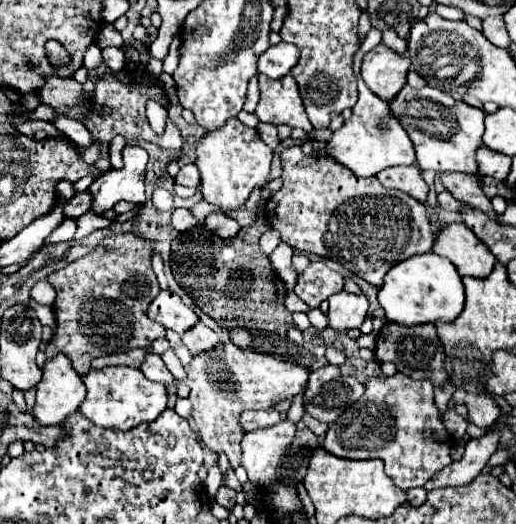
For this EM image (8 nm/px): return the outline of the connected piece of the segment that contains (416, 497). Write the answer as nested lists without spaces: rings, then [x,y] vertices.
[[[423,487],[411,489],[411,491],[407,491],[407,503],[409,503],[411,507],[419,507],[419,505],[425,501],[425,495],[427,495],[427,491],[425,491]]]

